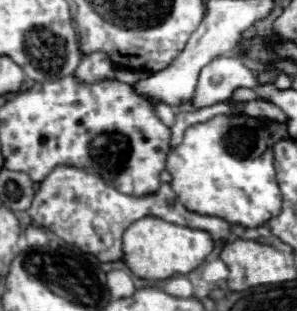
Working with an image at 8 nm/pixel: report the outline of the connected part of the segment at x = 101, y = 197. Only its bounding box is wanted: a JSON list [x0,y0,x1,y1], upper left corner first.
[27,166,231,262]

